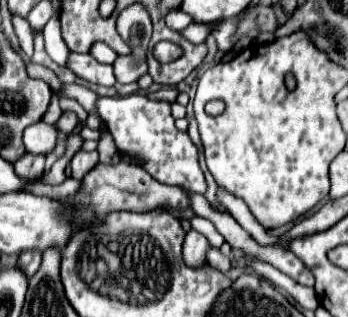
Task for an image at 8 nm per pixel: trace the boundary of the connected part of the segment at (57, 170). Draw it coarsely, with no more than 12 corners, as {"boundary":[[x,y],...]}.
{"boundary":[[64,158],[52,166],[40,180],[60,184],[66,180]]}

